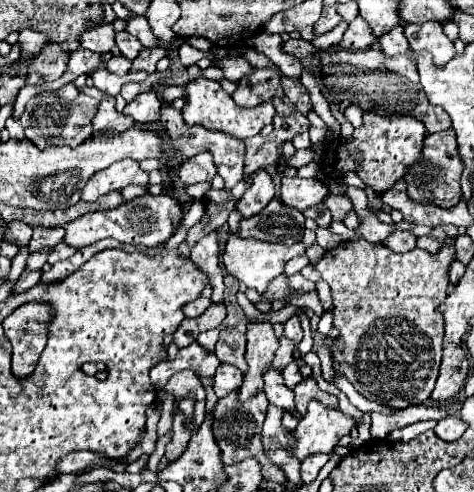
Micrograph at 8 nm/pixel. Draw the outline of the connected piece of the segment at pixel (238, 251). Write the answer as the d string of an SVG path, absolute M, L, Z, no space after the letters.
M230 235L226 247L224 247L224 255L222 255L222 263L226 267L226 271L236 277L238 281L246 283L246 287L256 289L258 293L264 293L270 279L274 279L276 275L280 275L284 271L284 265L296 257L296 255L304 255L306 245L302 241L294 243L294 245L282 245L282 243L268 243L268 241L254 241L254 239L242 239L238 235Z

